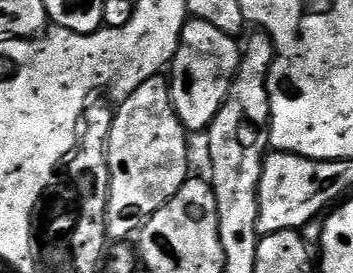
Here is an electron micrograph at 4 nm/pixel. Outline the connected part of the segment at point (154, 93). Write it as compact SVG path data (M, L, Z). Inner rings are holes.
M160 75L141 83L133 95L118 102L114 110L115 118L107 140L107 158L109 159L109 207L105 214L107 220L106 240L111 243L123 243L134 238L143 224L150 219L181 187L187 182L191 169L191 153L187 150L189 134L183 128L181 119L171 102L171 90L166 76Z

